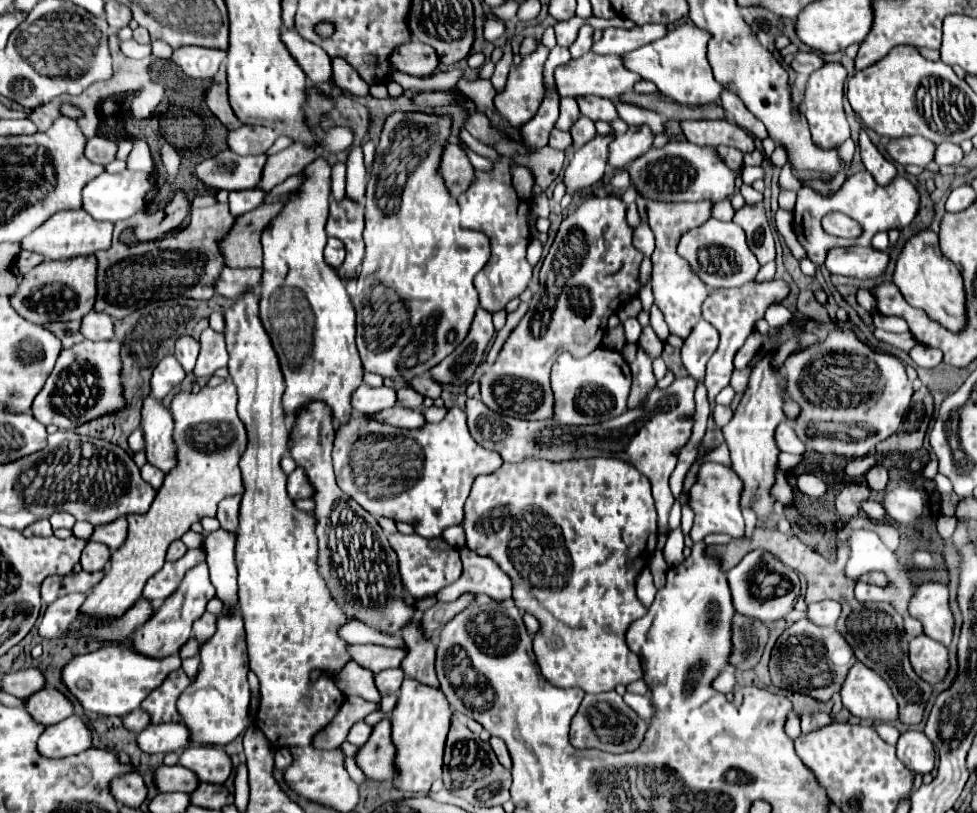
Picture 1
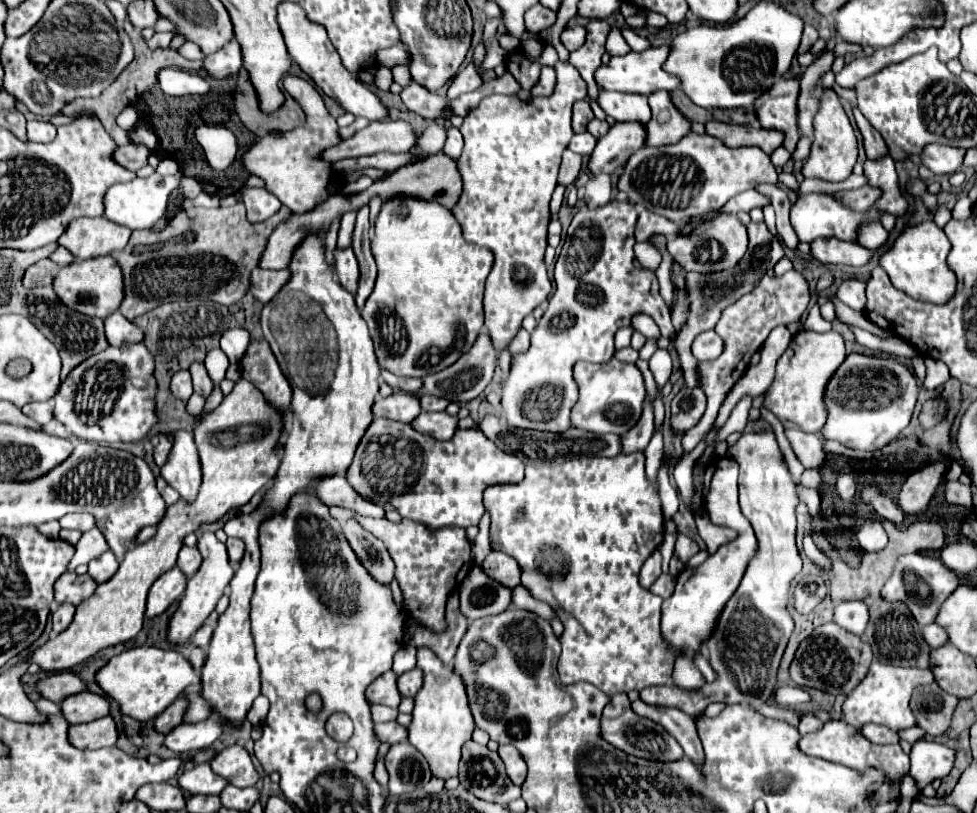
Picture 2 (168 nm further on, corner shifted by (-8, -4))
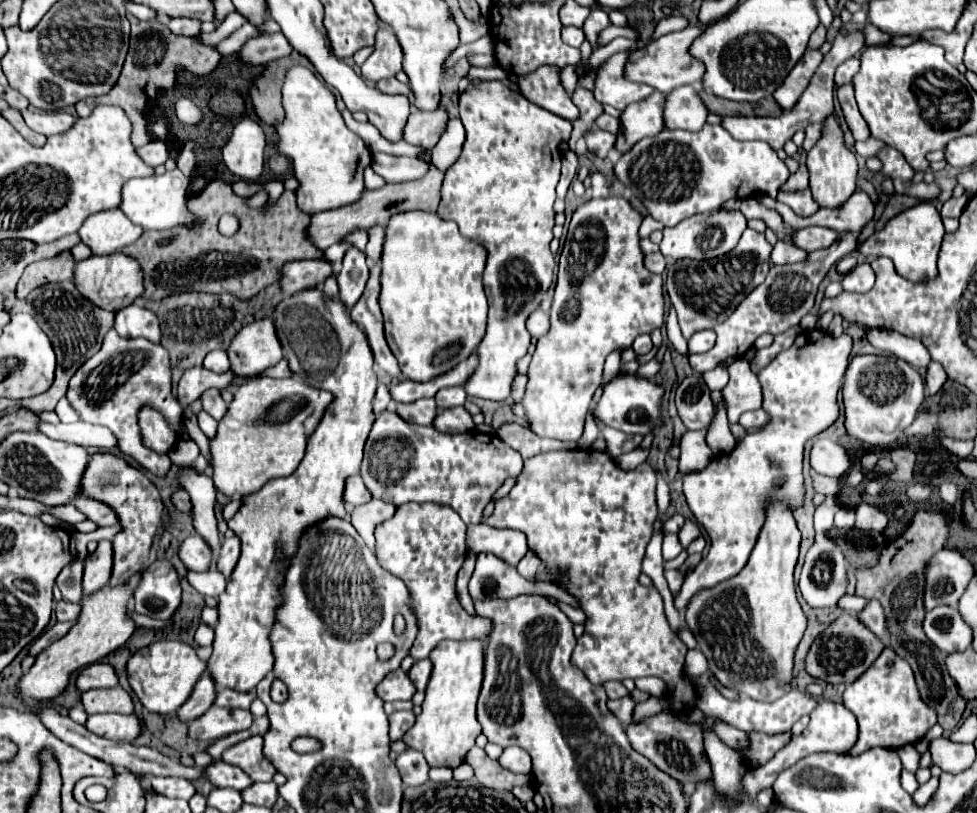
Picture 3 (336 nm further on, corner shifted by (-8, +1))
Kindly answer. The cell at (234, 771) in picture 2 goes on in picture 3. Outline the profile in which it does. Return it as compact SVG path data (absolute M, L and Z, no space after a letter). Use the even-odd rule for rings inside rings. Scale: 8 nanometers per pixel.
M253 735L223 751L223 761L245 769L245 773L249 773L253 781L271 781L273 775L277 773L273 763L263 755L261 735Z

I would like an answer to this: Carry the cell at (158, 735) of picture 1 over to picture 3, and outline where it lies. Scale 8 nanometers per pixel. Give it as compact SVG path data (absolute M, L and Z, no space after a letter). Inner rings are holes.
M213 705L213 709L209 709L209 713L203 713L197 721L189 723L189 737L217 741L231 733L249 729L251 723L253 723L251 711L225 709L225 707Z

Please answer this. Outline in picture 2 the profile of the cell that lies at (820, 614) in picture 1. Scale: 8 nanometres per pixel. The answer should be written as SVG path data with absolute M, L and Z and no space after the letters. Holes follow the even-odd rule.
M841 602L835 606L835 622L851 634L863 634L869 620L869 610L863 602Z

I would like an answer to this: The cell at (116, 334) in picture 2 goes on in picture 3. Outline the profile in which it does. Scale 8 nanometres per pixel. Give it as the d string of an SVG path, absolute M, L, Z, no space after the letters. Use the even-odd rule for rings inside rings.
M137 303L127 305L115 315L115 329L121 333L121 337L145 337L153 343L161 341L161 329L159 329L159 317Z

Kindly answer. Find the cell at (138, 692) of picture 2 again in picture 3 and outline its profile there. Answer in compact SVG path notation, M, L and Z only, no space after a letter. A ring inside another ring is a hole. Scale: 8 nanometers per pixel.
M157 641L139 649L127 663L129 683L143 703L153 713L175 713L191 695L195 683L207 669L207 663L197 657L195 649L181 641Z

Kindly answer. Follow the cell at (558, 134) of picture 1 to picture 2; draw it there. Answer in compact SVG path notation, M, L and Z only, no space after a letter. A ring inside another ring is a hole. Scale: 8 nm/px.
M581 132L581 134L573 134L573 138L569 142L569 150L577 152L581 156L589 156L593 152L595 144L597 144L597 140L589 132Z

